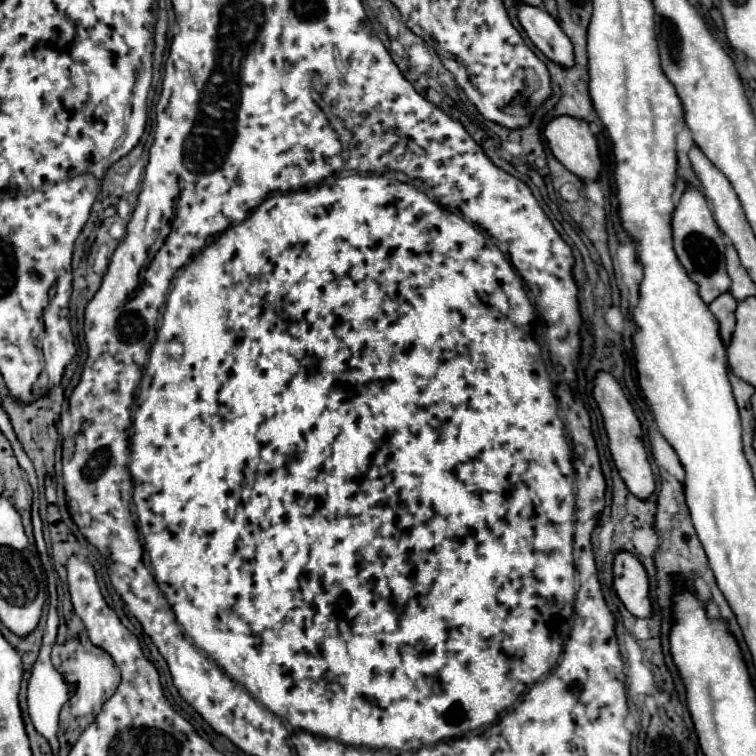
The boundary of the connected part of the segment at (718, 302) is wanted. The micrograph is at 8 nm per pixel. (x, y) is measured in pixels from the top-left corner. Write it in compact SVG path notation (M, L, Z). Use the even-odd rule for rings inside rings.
M730 292L720 294L714 302L710 302L710 312L716 316L720 324L720 336L728 344L732 332L734 332L734 310L736 310L736 300L730 296Z

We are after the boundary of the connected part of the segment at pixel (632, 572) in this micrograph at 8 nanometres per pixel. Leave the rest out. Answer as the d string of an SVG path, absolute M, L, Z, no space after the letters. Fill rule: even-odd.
M618 552L612 564L614 590L626 610L636 618L650 618L652 604L648 598L648 576L644 566L630 554Z

